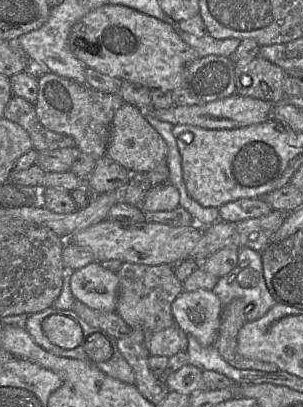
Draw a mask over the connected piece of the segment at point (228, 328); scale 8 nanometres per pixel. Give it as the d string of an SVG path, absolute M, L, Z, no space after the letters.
M239 298L233 299L223 309L216 347L222 358L237 369L276 372L279 369L275 364L245 358L237 350L238 333L243 325L247 323L247 314L252 309L252 304L247 304Z

